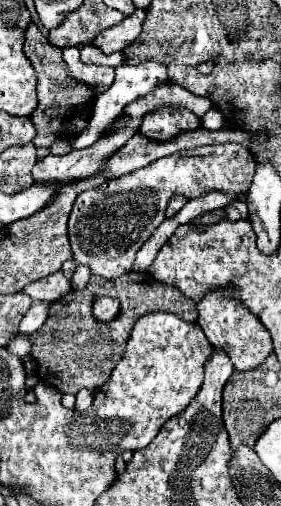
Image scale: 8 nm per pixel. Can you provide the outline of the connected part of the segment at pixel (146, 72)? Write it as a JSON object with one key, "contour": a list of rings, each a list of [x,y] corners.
{"contour":[[[143,61],[139,65],[121,65],[115,69],[115,81],[113,85],[101,93],[97,99],[95,99],[95,105],[93,105],[93,113],[91,113],[91,119],[89,119],[89,129],[85,129],[79,137],[75,137],[71,141],[71,147],[73,149],[83,149],[83,147],[89,147],[97,141],[99,133],[125,109],[127,103],[139,99],[139,97],[145,97],[147,93],[151,93],[157,85],[163,85],[167,83],[169,77],[167,77],[167,65],[163,65],[161,61]]]}

